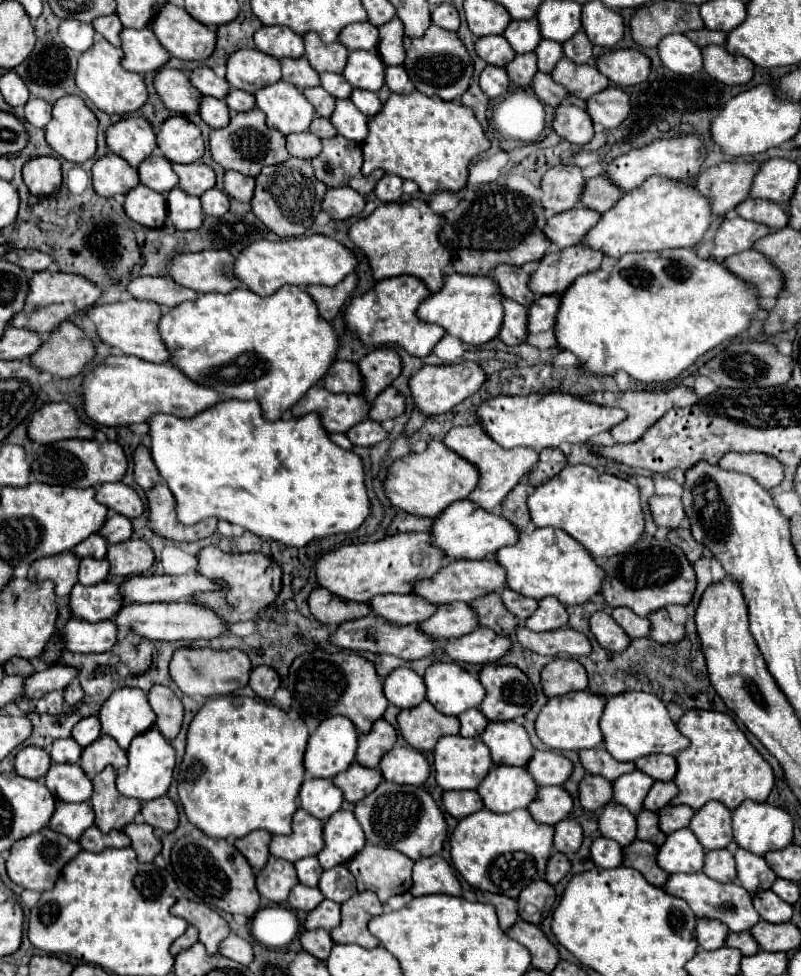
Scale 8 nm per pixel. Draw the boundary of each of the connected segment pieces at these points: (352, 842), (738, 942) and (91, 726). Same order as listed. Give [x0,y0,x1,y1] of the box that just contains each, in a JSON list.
[[316,811,366,869],[726,931,758,955],[72,717,102,747]]

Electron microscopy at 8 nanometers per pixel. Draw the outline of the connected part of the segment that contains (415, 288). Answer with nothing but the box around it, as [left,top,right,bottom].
[344,275,446,357]

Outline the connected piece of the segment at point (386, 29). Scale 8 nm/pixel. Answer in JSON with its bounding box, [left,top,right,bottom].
[378,17,404,65]

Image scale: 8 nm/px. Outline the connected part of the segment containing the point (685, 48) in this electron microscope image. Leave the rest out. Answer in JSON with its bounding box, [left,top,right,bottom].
[658,33,702,75]

